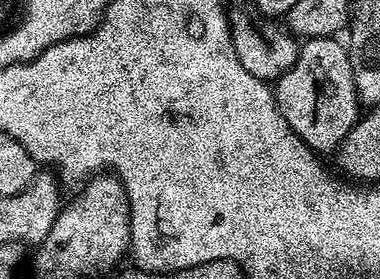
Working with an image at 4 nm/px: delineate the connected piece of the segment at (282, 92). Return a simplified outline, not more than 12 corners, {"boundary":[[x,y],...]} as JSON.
{"boundary":[[335,37],[306,40],[273,87],[313,148],[361,118],[356,64]]}

